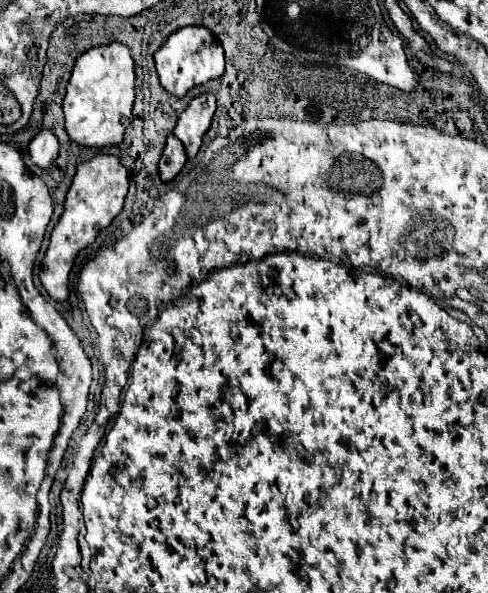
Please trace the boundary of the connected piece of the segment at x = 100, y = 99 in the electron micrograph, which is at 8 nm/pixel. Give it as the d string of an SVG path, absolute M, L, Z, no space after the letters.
M120 42L98 46L82 54L74 64L72 76L66 84L66 96L62 100L70 140L88 148L118 146L124 138L124 130L132 122L134 78L134 60L130 50Z

